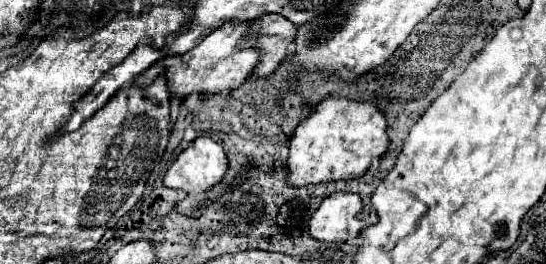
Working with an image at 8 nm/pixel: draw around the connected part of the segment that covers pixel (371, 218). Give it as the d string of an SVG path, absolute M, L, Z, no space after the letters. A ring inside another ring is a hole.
M353 192L327 196L309 222L309 234L321 242L347 242L379 218L375 212L363 216L363 200Z

